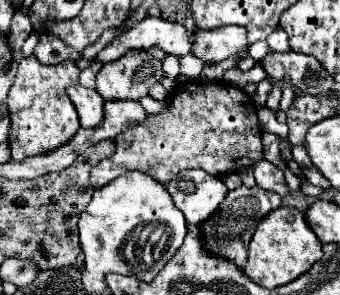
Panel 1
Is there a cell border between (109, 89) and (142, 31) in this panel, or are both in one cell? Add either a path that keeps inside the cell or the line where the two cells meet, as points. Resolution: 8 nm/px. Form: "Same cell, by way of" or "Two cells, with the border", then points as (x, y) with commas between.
Two cells, with the border (103, 63), (117, 61), (119, 60), (119, 58), (125, 56), (125, 54), (128, 51), (139, 51), (147, 53)

